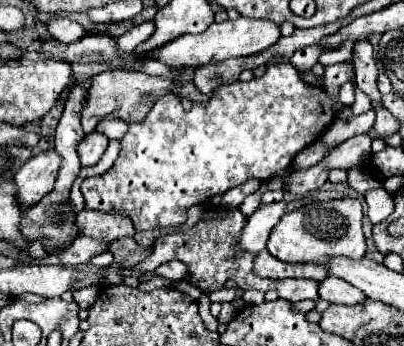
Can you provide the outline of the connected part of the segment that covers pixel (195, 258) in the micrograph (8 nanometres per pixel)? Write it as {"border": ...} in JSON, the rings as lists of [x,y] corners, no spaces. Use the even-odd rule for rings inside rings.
{"border":[[[223,207],[210,209],[204,212],[199,223],[195,227],[191,227],[187,233],[161,235],[153,245],[153,253],[143,263],[133,267],[133,275],[141,275],[143,271],[153,271],[161,263],[167,263],[169,259],[179,259],[181,263],[187,265],[189,283],[205,293],[223,289],[225,283],[229,279],[233,279],[233,281],[237,281],[237,285],[243,291],[259,289],[265,293],[265,291],[275,289],[281,299],[287,299],[291,303],[297,303],[303,299],[317,301],[319,299],[319,295],[317,295],[319,283],[317,281],[311,281],[311,279],[281,279],[281,281],[263,279],[263,277],[255,275],[255,271],[253,271],[253,261],[255,261],[257,253],[241,253],[241,257],[229,257],[229,253],[233,253],[233,245],[237,245],[237,237],[241,235],[245,221],[247,221],[247,217],[239,209],[223,209]]]}

